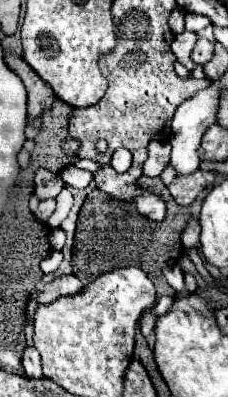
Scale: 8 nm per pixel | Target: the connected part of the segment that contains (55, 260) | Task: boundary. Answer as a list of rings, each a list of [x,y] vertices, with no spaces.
[[[51,252],[51,254],[41,262],[43,274],[53,274],[53,272],[57,272],[57,268],[61,266],[61,262],[63,262],[63,254],[61,254],[61,252]]]

